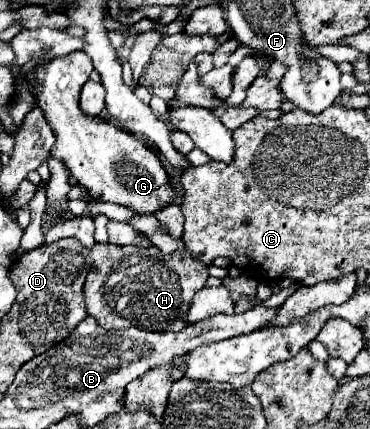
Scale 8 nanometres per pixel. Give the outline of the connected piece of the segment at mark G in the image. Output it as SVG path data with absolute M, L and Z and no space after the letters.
M71 52L69 56L53 58L45 68L39 66L27 76L37 96L37 106L45 110L47 122L57 138L51 154L65 162L71 176L89 190L91 198L123 204L139 214L151 214L167 206L175 198L175 192L159 158L137 136L81 112L79 92L89 80L91 70L93 64L85 52Z

